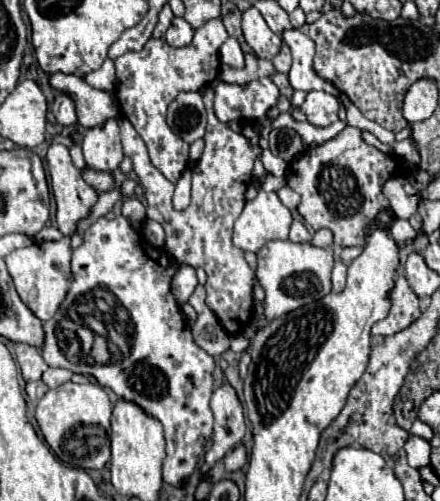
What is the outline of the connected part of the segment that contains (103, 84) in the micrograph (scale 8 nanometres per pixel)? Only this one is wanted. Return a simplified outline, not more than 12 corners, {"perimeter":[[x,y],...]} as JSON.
{"perimeter":[[114,61],[84,77],[90,87],[112,93],[116,87]]}

